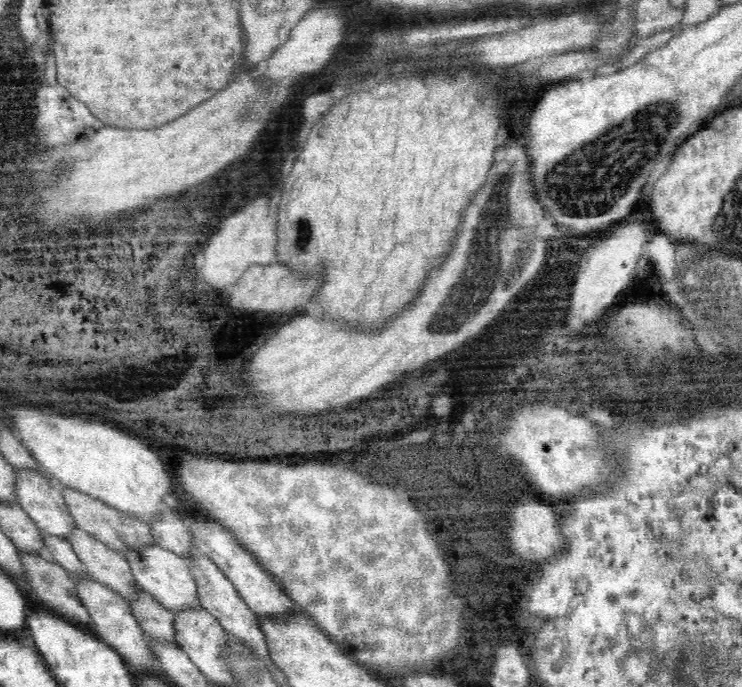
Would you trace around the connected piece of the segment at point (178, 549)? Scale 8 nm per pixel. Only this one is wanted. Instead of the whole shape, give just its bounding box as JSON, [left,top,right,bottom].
[150,509,196,558]

